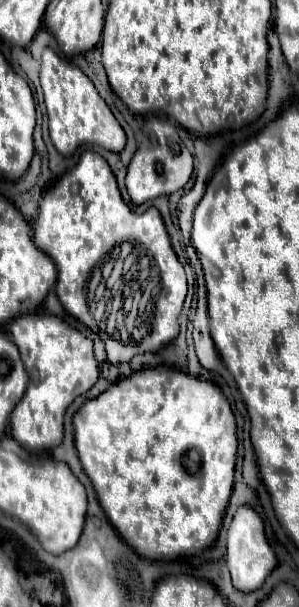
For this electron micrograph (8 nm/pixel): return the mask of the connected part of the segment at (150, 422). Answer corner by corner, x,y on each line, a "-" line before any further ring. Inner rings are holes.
147,367
141,369
117,383
113,383
107,391
103,391
97,399
87,401
77,415
73,417
73,429
75,429
75,449
79,453
83,471
87,473
87,477
91,479
99,505
103,507
107,519
111,521
111,525
117,529
117,533
123,537
123,541
127,541
135,553
139,553
139,557
149,559
149,561
171,561
177,557
192,557
201,551
205,551
207,547
211,547
217,539
219,533
219,525
225,513
225,507
229,503
229,495
233,489
233,469
235,469
235,457
237,457
237,425
235,425
235,415
231,411
229,401
225,399
225,395
221,393
221,389
217,385
213,385
211,381
201,381
197,377
191,377
187,373
177,373
173,369
165,367

